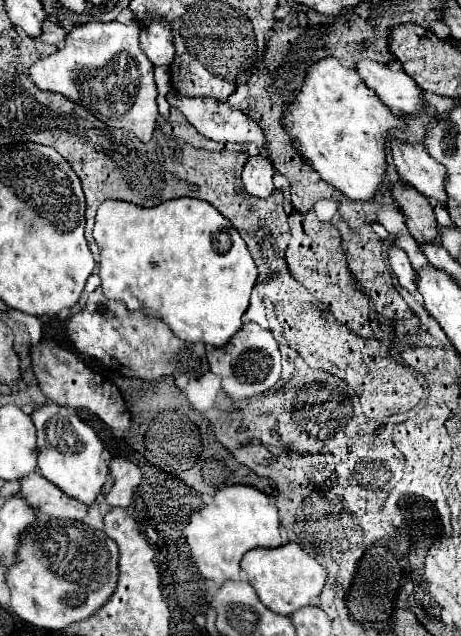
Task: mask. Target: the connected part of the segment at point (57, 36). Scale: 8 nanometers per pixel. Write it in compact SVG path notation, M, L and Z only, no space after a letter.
M45 20L45 30L43 30L43 34L41 34L41 40L43 40L43 42L59 46L59 44L63 44L65 36L67 36L67 30L65 30L61 24L55 24L55 22Z

